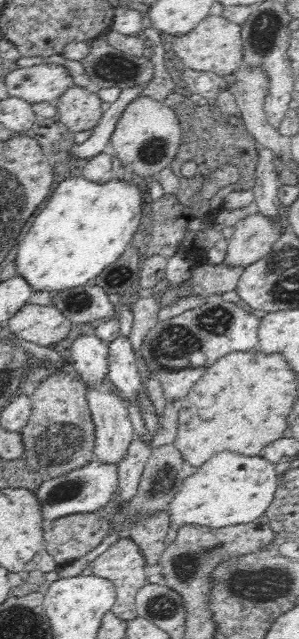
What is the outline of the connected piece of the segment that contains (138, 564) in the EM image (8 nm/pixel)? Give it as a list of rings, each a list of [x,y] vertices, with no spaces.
[[[131,538],[120,539],[92,561],[91,566],[92,575],[97,576],[97,578],[104,578],[108,582],[114,584],[116,601],[114,607],[111,609],[113,616],[125,621],[137,618],[136,598],[138,590],[141,590],[146,584],[149,584],[146,572],[144,572],[144,557],[142,557],[138,545],[136,545]]]

